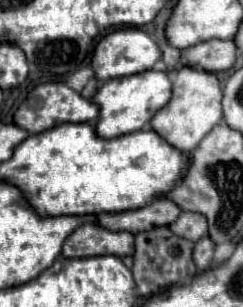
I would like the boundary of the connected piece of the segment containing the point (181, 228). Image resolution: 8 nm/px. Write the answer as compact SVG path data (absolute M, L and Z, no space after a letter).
M182 212L178 220L170 224L170 230L174 230L174 234L182 238L198 242L208 234L208 220L204 214L198 214L198 212Z

